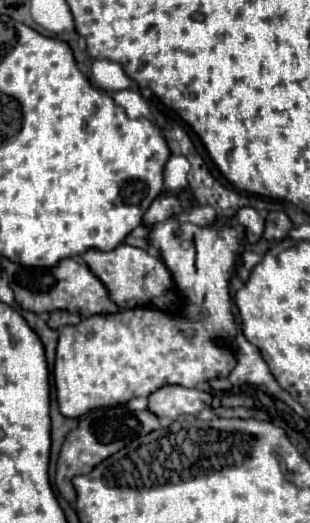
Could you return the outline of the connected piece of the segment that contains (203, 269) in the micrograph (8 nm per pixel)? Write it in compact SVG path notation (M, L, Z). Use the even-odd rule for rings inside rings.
M161 194L153 204L151 208L147 210L145 214L145 222L147 226L151 228L151 234L149 234L149 242L153 246L157 246L163 254L163 262L167 264L167 268L171 270L173 274L173 282L175 282L175 288L179 292L179 296L183 296L185 304L179 312L159 312L159 310L151 310L151 308L135 308L135 310L123 310L119 314L97 314L97 316L91 316L91 318L85 318L83 322L79 322L77 326L63 326L59 330L59 342L57 342L57 358L55 358L55 368L53 368L53 380L55 380L55 390L57 390L57 402L59 402L59 410L65 418L79 418L83 414L87 414L89 410L95 410L95 408L107 408L107 406L117 406L117 404L123 404L135 396L149 396L153 390L161 388L161 386L167 386L167 384L179 384L179 386L185 386L185 388L195 388L199 382L209 382L213 378L225 378L229 376L229 372L235 368L237 364L237 358L233 354L233 350L229 346L219 346L217 342L221 340L223 344L231 342L233 336L235 336L235 322L233 322L233 314L231 314L231 294L229 294L229 280L231 276L235 274L235 260L237 260L237 250L239 250L239 242L243 240L243 228L233 224L233 226L221 226L221 224L211 224L211 226L193 226L193 224L179 224L179 214L183 212L183 204L177 196L165 196Z

